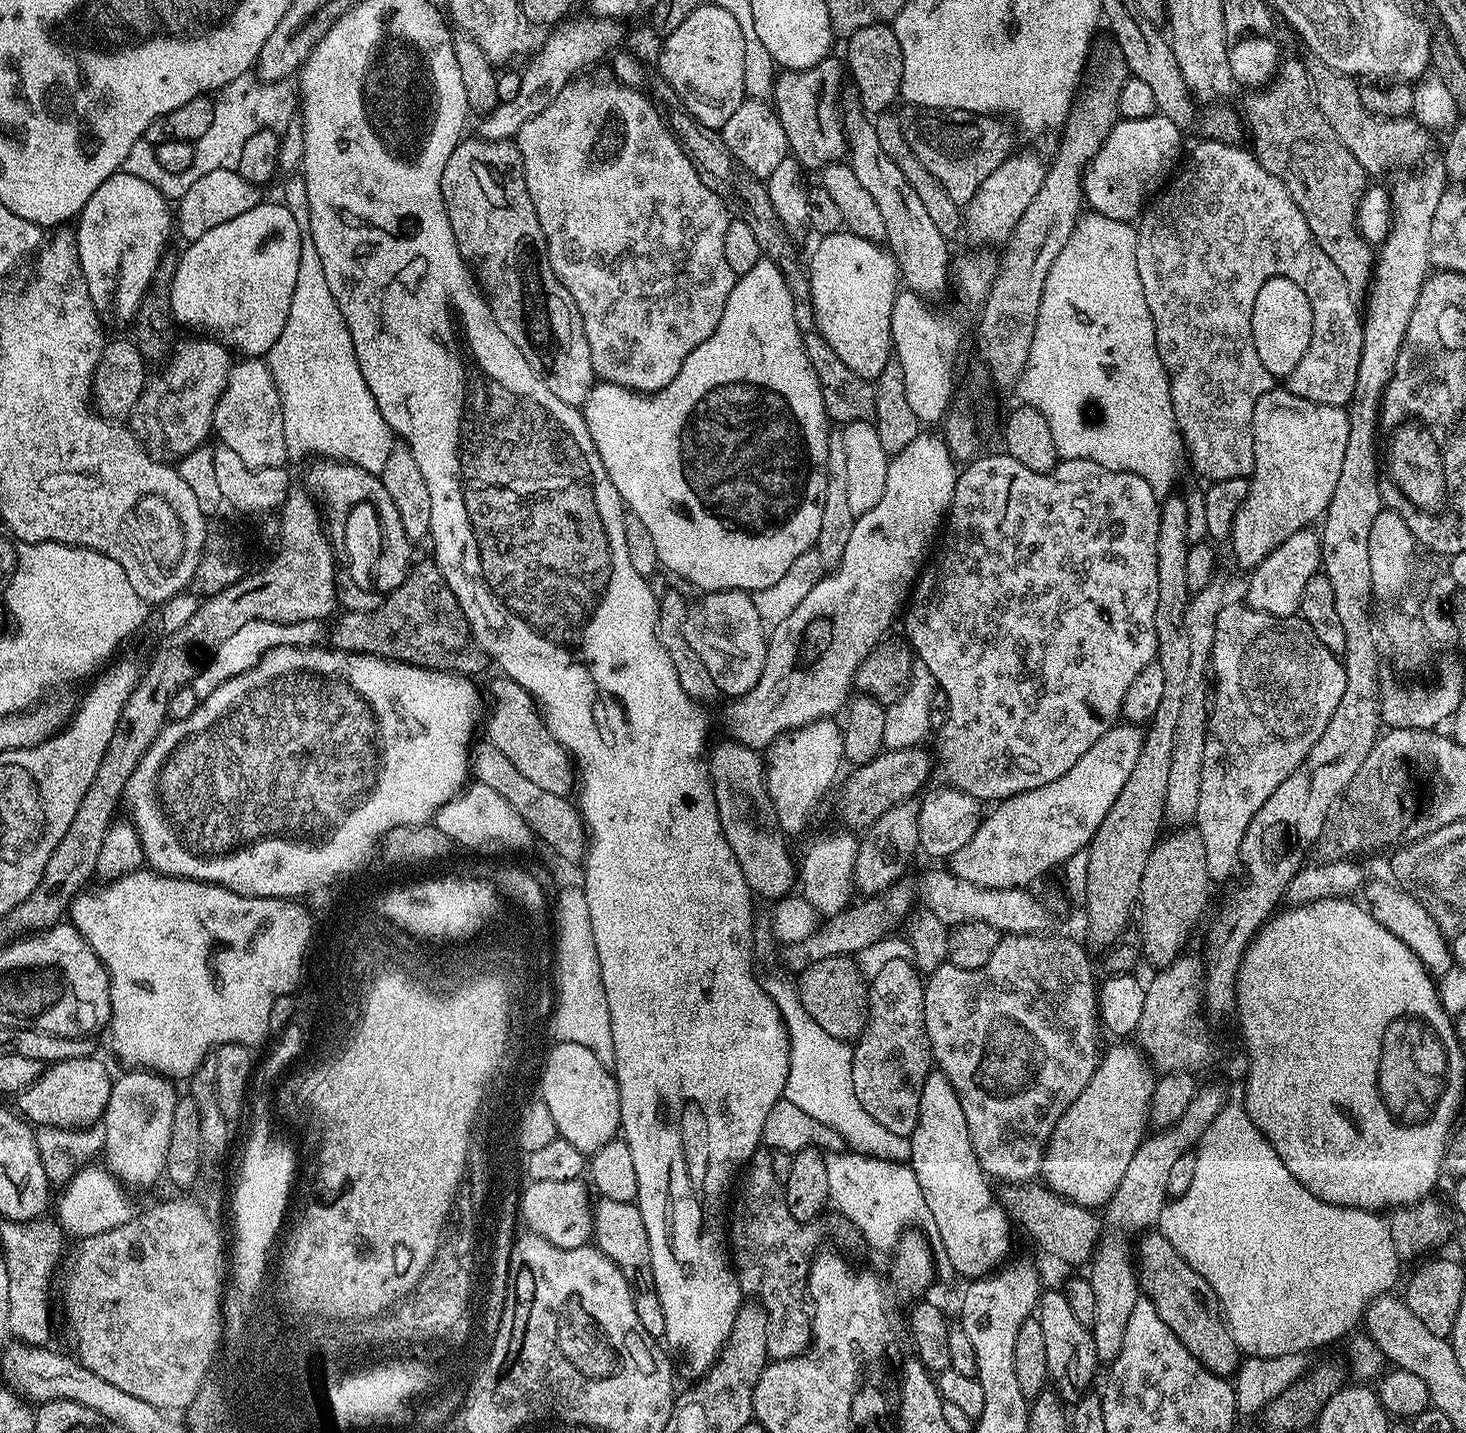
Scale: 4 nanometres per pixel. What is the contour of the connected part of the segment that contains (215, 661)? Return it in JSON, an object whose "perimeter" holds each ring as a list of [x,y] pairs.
{"perimeter":[[[251,619],[215,648],[200,666],[190,687],[194,690],[196,697],[205,700],[222,682],[252,669],[270,650],[280,645],[294,645],[301,648],[318,646],[325,643],[327,638],[327,623],[320,619],[302,619],[300,622],[288,624],[268,622],[266,619]]]}

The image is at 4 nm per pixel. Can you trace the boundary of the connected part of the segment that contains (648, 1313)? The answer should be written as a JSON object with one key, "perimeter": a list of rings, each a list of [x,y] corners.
{"perimeter":[[[597,1199],[592,1213],[592,1235],[595,1247],[613,1260],[620,1267],[622,1274],[632,1286],[636,1297],[638,1322],[647,1330],[649,1336],[663,1337],[666,1318],[662,1314],[662,1306],[658,1302],[658,1294],[652,1287],[652,1267],[650,1266],[650,1242],[646,1238],[646,1226],[642,1222],[642,1214],[635,1203],[610,1202]]]}

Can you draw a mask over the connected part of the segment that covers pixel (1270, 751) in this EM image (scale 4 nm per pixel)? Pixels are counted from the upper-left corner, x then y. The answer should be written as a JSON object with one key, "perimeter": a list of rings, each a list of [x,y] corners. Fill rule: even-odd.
{"perimeter":[[[1228,602],[1218,614],[1214,627],[1210,672],[1213,677],[1216,675],[1216,686],[1214,682],[1216,698],[1214,694],[1214,707],[1208,717],[1208,737],[1204,743],[1204,761],[1202,762],[1202,786],[1198,790],[1198,810],[1194,826],[1202,834],[1202,843],[1206,845],[1208,879],[1216,882],[1216,880],[1226,879],[1232,871],[1237,871],[1242,838],[1246,834],[1246,828],[1250,826],[1250,820],[1254,818],[1254,814],[1258,814],[1258,810],[1262,810],[1262,804],[1266,802],[1266,798],[1270,798],[1270,794],[1274,794],[1274,790],[1278,790],[1278,786],[1282,786],[1282,782],[1286,782],[1286,778],[1290,778],[1290,774],[1294,774],[1294,770],[1304,761],[1306,754],[1310,754],[1314,742],[1318,742],[1318,738],[1322,738],[1322,730],[1326,730],[1326,722],[1330,722],[1330,718],[1334,718],[1334,710],[1338,710],[1338,702],[1346,690],[1346,670],[1341,657],[1328,650],[1318,640],[1318,634],[1314,634],[1314,630],[1310,630],[1308,623],[1300,619],[1299,615],[1271,616],[1249,608],[1244,602],[1240,602],[1240,604]]]}

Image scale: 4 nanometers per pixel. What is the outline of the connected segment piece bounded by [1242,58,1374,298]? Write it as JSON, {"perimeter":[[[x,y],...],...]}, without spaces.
{"perimeter":[[[1281,59],[1266,90],[1256,90],[1242,108],[1246,132],[1252,135],[1250,151],[1257,162],[1290,190],[1290,198],[1302,210],[1318,246],[1338,266],[1354,298],[1367,293],[1374,279],[1374,248],[1356,227],[1356,211],[1364,197],[1364,167],[1342,146],[1334,130],[1322,118],[1312,100],[1312,85],[1305,61]]]}

